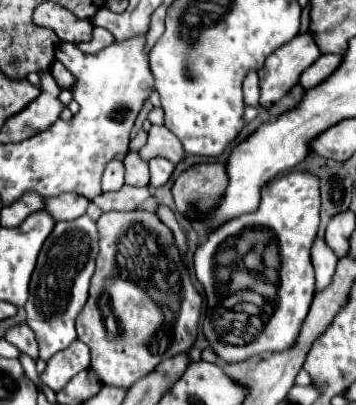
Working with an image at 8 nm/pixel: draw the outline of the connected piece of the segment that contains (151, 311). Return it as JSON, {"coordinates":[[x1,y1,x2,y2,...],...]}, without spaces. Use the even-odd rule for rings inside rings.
{"coordinates":[[141,209,127,213,103,213,97,227,101,235,101,251,91,279,89,299,77,315,77,339,91,349,91,369,103,385,129,389,135,381,149,375,161,361,191,349,197,337,203,299,193,287,189,269,175,247,173,233,155,213]]}

